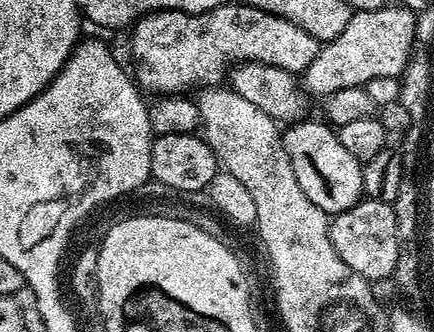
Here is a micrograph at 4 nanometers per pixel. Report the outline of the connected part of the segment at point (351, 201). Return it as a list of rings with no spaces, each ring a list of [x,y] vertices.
[[[309,120],[292,122],[282,132],[281,141],[285,144],[291,168],[295,171],[295,179],[303,195],[307,195],[307,199],[311,199],[311,203],[315,203],[315,207],[319,207],[327,215],[336,215],[362,200],[363,165],[355,159],[355,155],[351,155],[351,151],[347,151],[347,147],[343,147],[343,143],[339,143],[336,132],[324,120]]]

